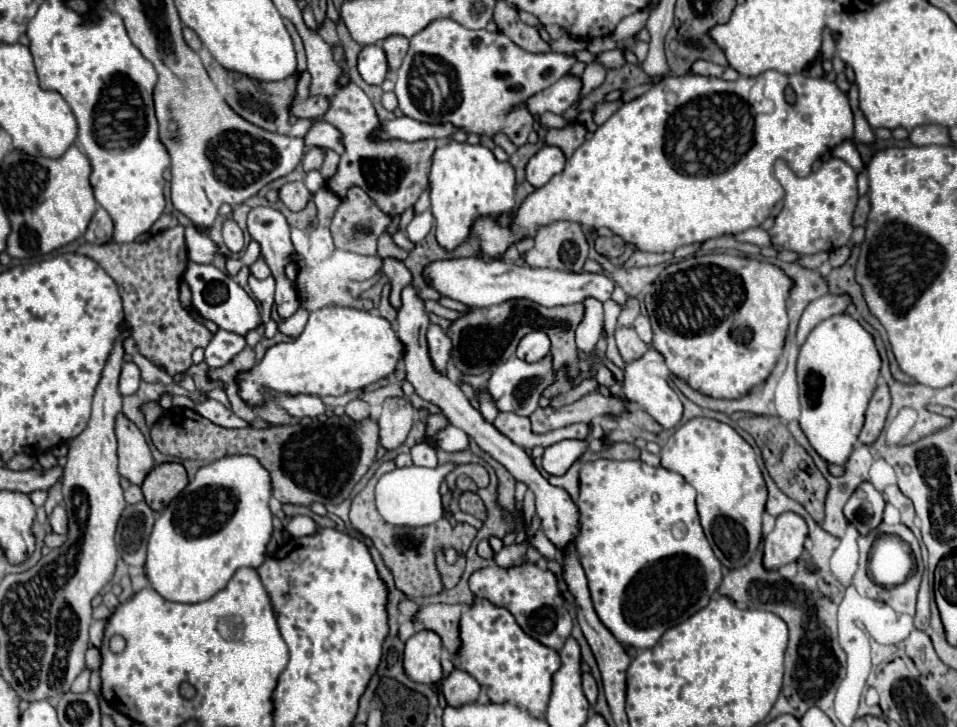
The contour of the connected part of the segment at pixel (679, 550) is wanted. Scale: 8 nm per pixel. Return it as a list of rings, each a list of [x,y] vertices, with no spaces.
[[[596,460],[580,470],[580,534],[576,552],[586,572],[594,610],[602,624],[624,646],[652,648],[660,636],[704,608],[722,580],[722,564],[714,556],[696,512],[696,490],[666,468],[648,466],[642,460]]]

